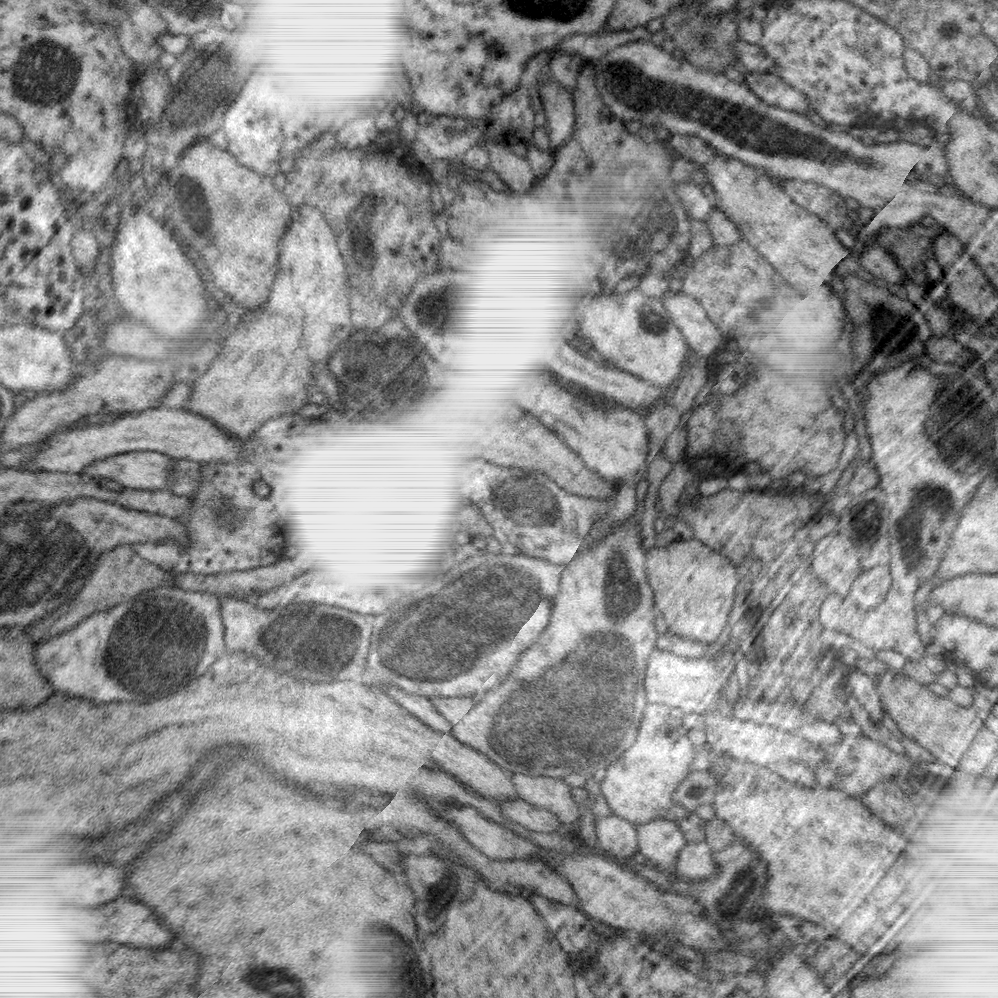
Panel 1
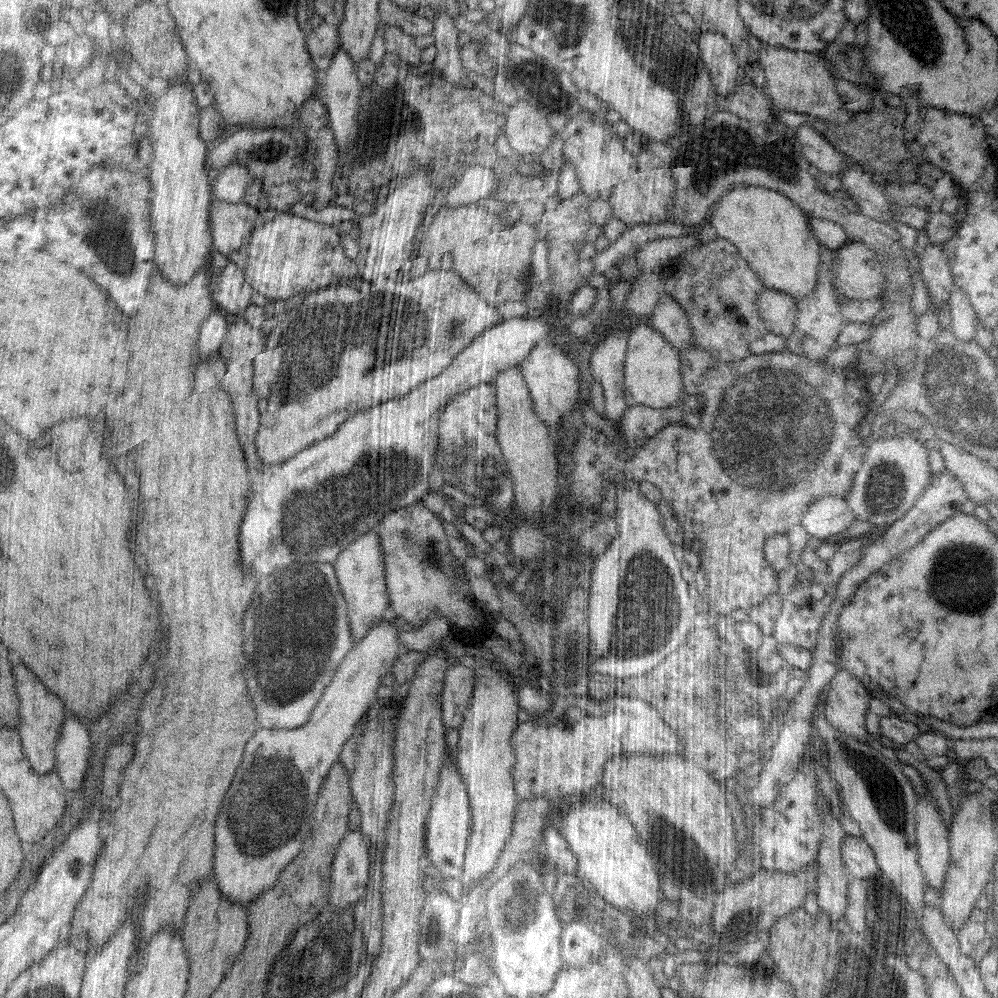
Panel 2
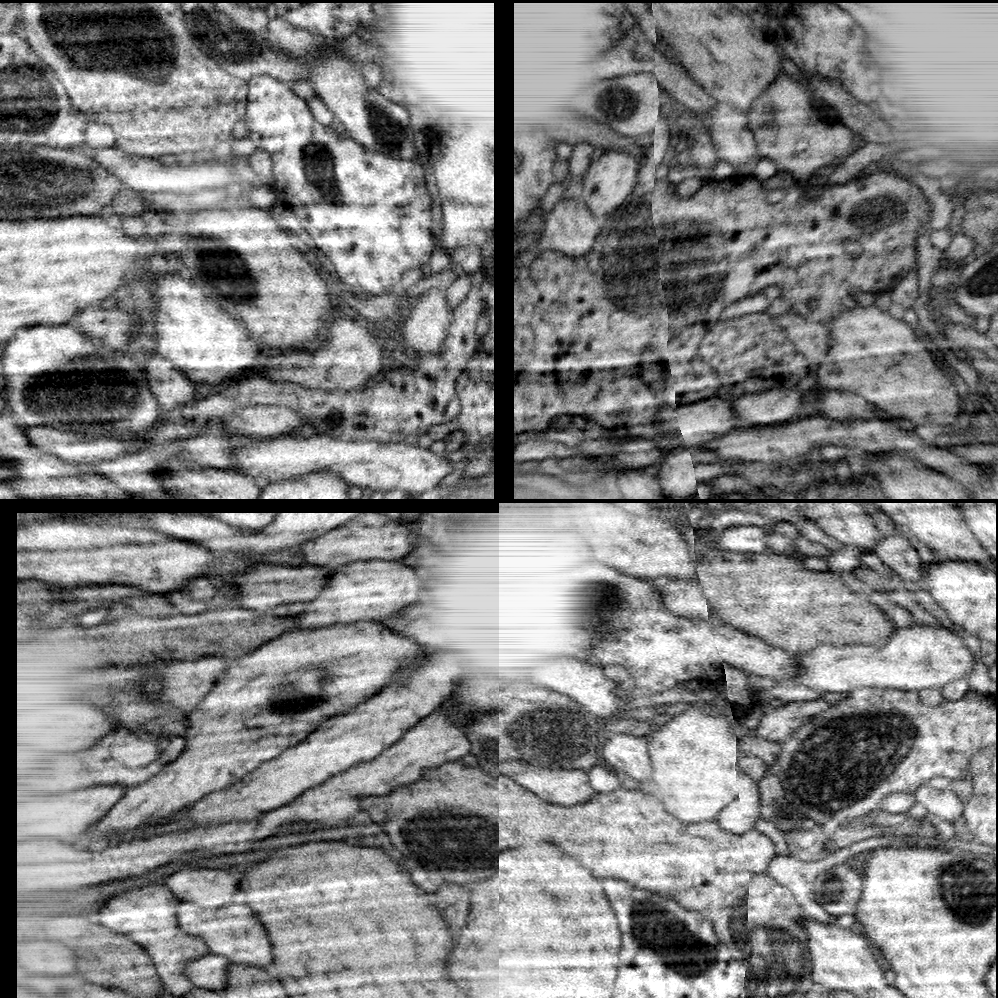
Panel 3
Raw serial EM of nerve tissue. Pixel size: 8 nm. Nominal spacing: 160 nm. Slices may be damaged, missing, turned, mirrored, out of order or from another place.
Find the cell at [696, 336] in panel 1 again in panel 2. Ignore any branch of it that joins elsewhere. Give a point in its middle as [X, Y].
[668, 317]

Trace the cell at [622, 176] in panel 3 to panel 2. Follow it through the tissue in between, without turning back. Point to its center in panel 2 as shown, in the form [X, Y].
[824, 519]

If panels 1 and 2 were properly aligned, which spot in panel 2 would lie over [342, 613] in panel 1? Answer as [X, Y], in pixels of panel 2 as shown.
[332, 605]

